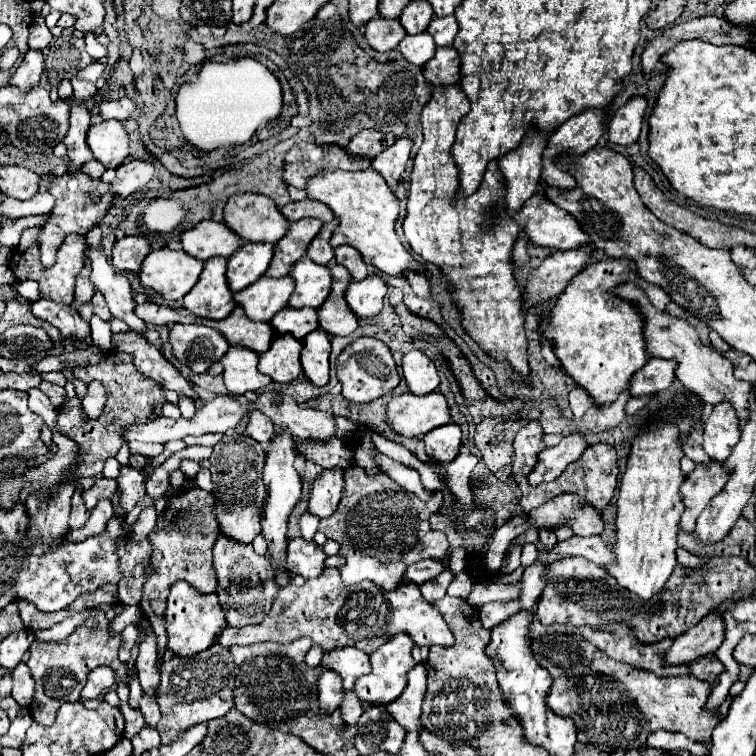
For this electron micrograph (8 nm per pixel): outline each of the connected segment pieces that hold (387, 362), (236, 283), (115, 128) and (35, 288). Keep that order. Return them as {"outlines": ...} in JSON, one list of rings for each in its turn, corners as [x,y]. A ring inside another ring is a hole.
{"outlines":[[[[357,338],[337,358],[337,378],[343,386],[343,396],[351,402],[373,402],[389,394],[399,384],[399,374],[391,350],[377,338]]],[[[245,242],[227,264],[227,280],[233,292],[239,292],[257,282],[269,268],[273,258],[273,244]]],[[[103,120],[91,126],[87,144],[105,168],[119,168],[129,158],[129,136],[119,120]]],[[[15,280],[13,286],[15,286],[15,290],[17,290],[23,298],[27,298],[29,302],[41,298],[41,296],[39,296],[39,284],[35,284],[35,282],[29,282],[29,280]]]]}

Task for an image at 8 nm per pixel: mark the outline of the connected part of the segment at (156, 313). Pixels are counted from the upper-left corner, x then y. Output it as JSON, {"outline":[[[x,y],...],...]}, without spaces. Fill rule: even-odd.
{"outline":[[[155,302],[139,304],[139,306],[135,308],[135,312],[137,312],[137,316],[141,316],[147,324],[153,324],[153,326],[159,326],[159,324],[175,324],[175,322],[185,322],[185,324],[201,322],[201,324],[203,324],[203,320],[199,320],[199,318],[193,316],[193,314],[183,316],[183,314],[175,312],[173,308],[169,308],[169,306],[159,306],[159,304],[155,304]]]}

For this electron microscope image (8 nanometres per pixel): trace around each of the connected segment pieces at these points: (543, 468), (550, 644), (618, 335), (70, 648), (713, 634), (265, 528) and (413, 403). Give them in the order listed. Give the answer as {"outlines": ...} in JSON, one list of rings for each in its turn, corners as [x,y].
{"outlines":[[[[571,432],[571,434],[563,436],[563,440],[557,446],[545,448],[539,454],[539,462],[529,476],[529,482],[541,484],[541,482],[555,480],[563,472],[563,468],[567,468],[567,464],[575,462],[583,454],[585,448],[587,448],[587,442],[585,442],[583,434]]],[[[547,634],[533,638],[531,650],[535,660],[547,668],[553,678],[553,686],[547,696],[547,706],[559,714],[573,718],[577,726],[579,742],[591,744],[603,752],[629,752],[645,744],[647,736],[657,730],[681,732],[695,742],[711,742],[711,730],[719,724],[719,710],[707,710],[705,704],[711,694],[711,684],[703,680],[695,680],[693,676],[685,678],[657,678],[651,672],[627,666],[623,662],[611,660],[599,648],[595,648],[589,640],[579,634]]],[[[603,258],[599,262],[593,262],[571,280],[571,284],[565,288],[565,292],[561,292],[561,296],[557,298],[557,304],[551,312],[549,322],[541,324],[547,338],[555,344],[555,354],[561,360],[561,364],[565,366],[565,370],[601,406],[617,400],[617,396],[627,388],[631,376],[639,368],[643,368],[643,364],[647,362],[645,334],[643,334],[645,332],[645,318],[631,300],[619,298],[617,294],[613,294],[613,288],[617,288],[625,282],[641,282],[641,276],[637,272],[637,264],[633,260],[629,260],[629,258]]],[[[103,612],[95,614],[87,624],[75,628],[71,636],[61,642],[33,642],[31,658],[27,666],[31,668],[31,676],[35,678],[35,696],[31,702],[31,716],[41,726],[51,726],[55,722],[55,714],[63,702],[79,700],[79,692],[87,682],[87,674],[97,666],[111,666],[119,680],[125,682],[125,674],[129,670],[129,662],[121,662],[117,658],[117,650],[121,646],[121,634],[109,632],[109,620]]],[[[711,612],[707,614],[699,624],[695,624],[693,628],[689,628],[687,632],[683,632],[679,638],[675,638],[673,646],[665,652],[665,662],[667,664],[689,664],[701,656],[713,654],[725,640],[725,622],[723,616],[719,616],[719,612]]],[[[285,430],[283,434],[277,434],[269,446],[267,452],[267,460],[265,460],[265,468],[263,468],[263,482],[267,488],[267,500],[265,500],[265,508],[263,508],[263,518],[261,518],[261,534],[267,542],[267,550],[269,550],[269,560],[273,564],[273,568],[283,568],[285,558],[287,558],[287,518],[293,510],[293,506],[297,504],[297,500],[301,498],[301,476],[295,472],[293,462],[295,462],[295,440],[293,436]]],[[[437,390],[427,396],[405,392],[387,404],[387,418],[395,432],[413,438],[451,422],[451,408]]]]}

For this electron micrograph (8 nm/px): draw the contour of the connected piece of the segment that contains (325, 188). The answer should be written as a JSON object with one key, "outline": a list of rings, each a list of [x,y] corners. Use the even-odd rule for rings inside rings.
{"outline":[[[367,168],[363,172],[321,172],[307,182],[305,192],[313,200],[325,202],[335,212],[335,216],[339,216],[339,226],[333,232],[331,240],[333,248],[349,244],[361,252],[367,264],[391,276],[403,278],[407,270],[425,274],[425,266],[411,258],[411,254],[403,248],[401,240],[395,234],[395,222],[399,218],[399,200],[387,186],[383,176],[379,176],[379,172],[375,172],[373,168]]]}

